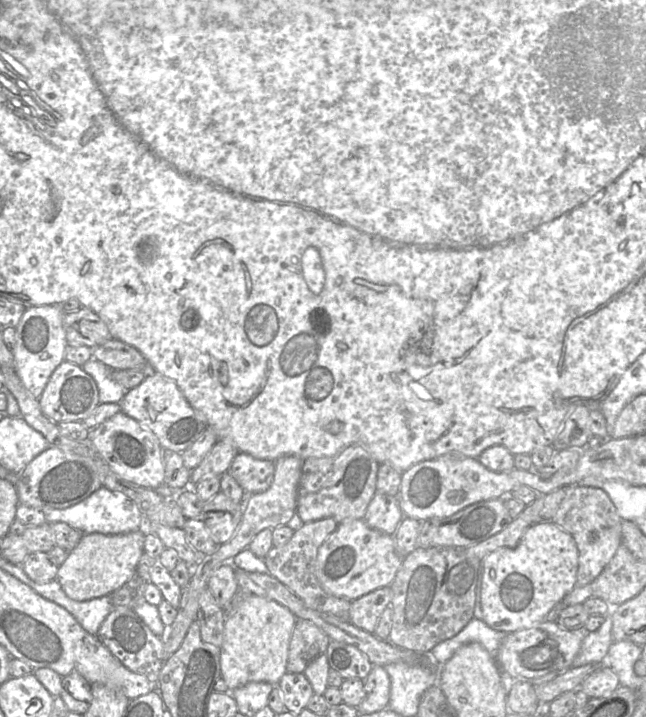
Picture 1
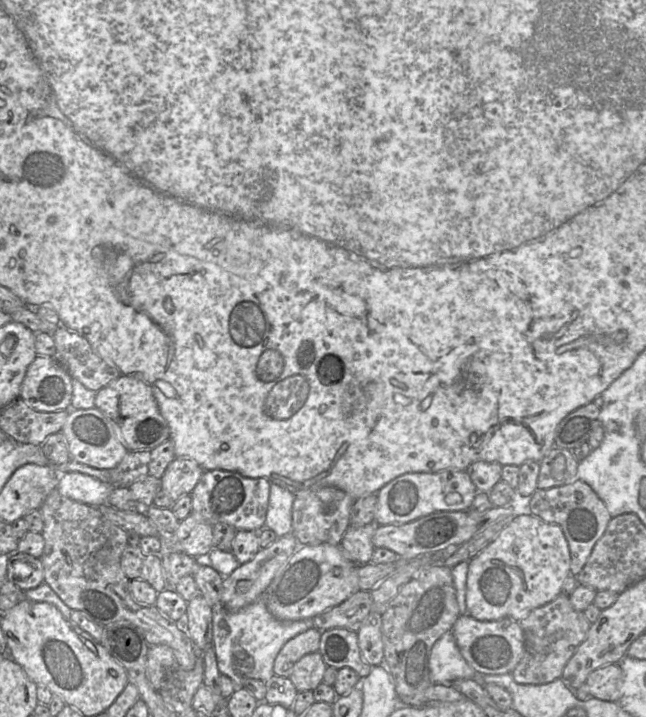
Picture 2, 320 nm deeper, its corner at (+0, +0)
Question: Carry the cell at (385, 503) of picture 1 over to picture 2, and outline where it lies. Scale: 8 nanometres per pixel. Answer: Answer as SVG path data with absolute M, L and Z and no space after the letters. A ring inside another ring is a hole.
M374 522L362 527L348 527L340 547L350 561L359 565L370 563L375 549L372 543L375 529Z

